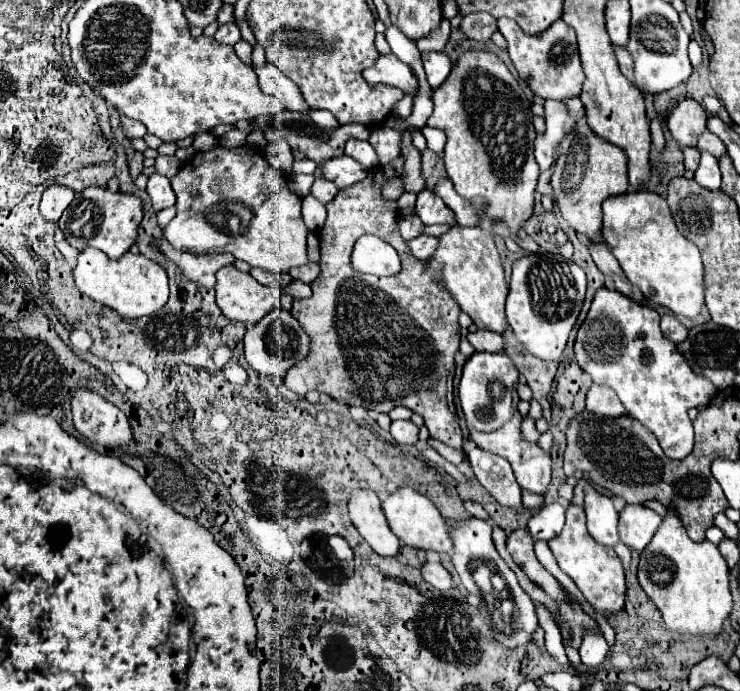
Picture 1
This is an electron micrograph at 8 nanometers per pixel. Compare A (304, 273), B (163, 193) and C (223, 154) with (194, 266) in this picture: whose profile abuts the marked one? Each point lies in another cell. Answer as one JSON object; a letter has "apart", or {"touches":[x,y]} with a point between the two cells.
{"A":"apart","B":"apart","C":{"touches":[195,252]}}

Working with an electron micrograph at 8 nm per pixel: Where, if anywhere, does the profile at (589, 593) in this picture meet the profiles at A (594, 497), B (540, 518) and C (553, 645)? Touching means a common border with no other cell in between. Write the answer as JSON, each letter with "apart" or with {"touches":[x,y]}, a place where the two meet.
{"A":{"touches":[590,533]},"B":{"touches":[562,527]},"C":"apart"}

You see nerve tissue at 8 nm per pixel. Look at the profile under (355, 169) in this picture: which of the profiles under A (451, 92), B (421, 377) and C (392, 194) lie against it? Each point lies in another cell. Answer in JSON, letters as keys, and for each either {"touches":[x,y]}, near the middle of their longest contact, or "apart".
{"A":"apart","B":{"touches":[357,182]},"C":"apart"}

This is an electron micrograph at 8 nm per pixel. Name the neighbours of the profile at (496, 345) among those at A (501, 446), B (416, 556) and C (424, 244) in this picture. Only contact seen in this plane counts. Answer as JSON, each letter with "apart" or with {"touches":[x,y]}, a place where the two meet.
{"A":{"touches":[489,352]},"B":"apart","C":"apart"}

